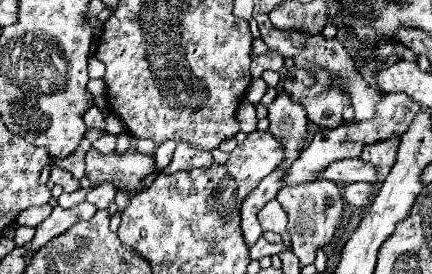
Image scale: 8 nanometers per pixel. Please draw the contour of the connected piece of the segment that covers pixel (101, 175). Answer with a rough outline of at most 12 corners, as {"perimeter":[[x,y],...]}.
{"perimeter":[[85,155],[91,183],[113,181],[117,189],[141,191],[153,173],[153,155]]}

